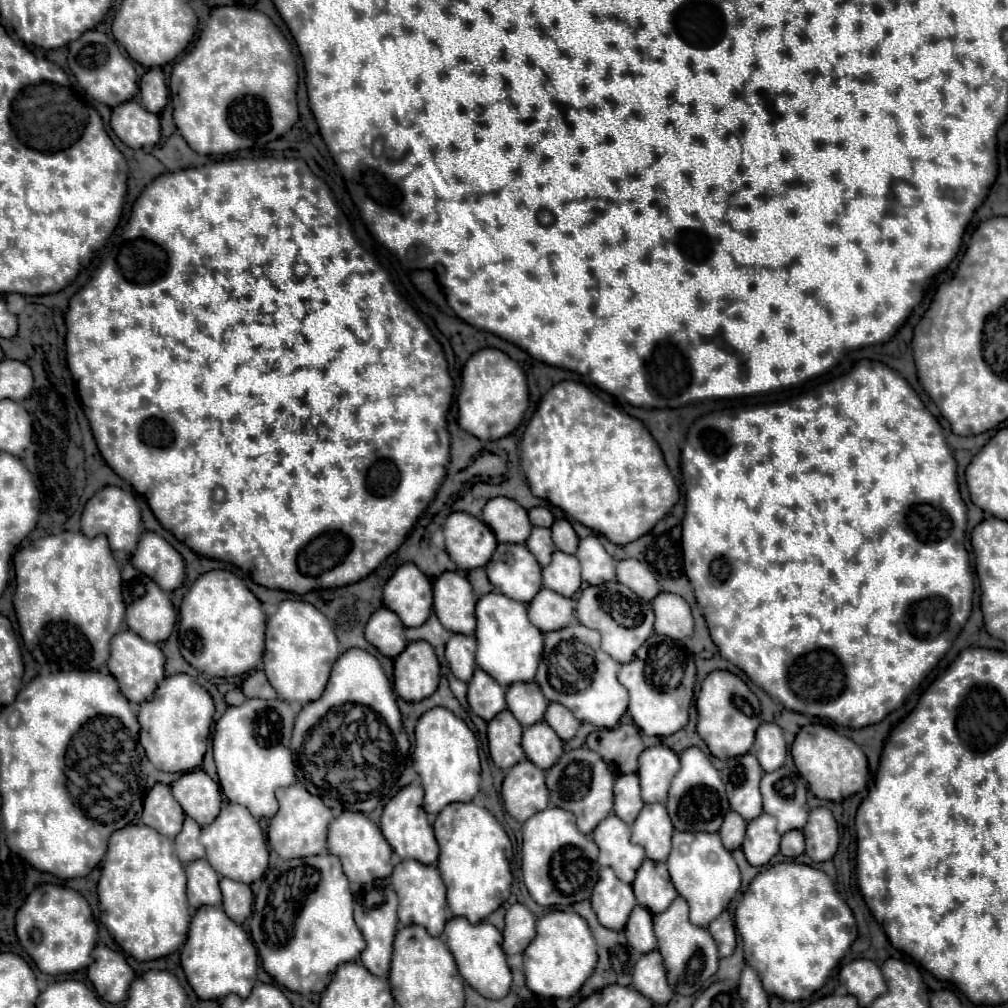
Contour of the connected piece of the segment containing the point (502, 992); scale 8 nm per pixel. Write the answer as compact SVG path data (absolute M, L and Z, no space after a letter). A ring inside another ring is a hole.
M455 917L445 927L447 945L457 961L459 973L463 979L483 997L487 999L503 999L511 987L511 969L507 965L507 955L501 951L501 931L497 931L491 923L471 925L465 917Z

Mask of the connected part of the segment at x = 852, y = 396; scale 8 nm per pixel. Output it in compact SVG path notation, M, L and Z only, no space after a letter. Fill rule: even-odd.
M861 360L849 372L822 385L817 393L804 394L791 403L709 413L695 421L687 433L681 453L682 482L686 495L681 535L685 573L695 589L697 603L705 615L711 639L719 647L721 657L745 671L757 687L761 687L769 697L791 711L829 719L851 729L879 723L891 711L899 709L905 699L921 685L927 673L933 671L971 615L975 587L969 567L969 553L961 543L967 527L967 507L959 493L957 463L953 453L945 443L943 429L933 427L933 423L929 423L929 415L931 411L897 371L877 361ZM715 419L727 419L727 423L731 423L727 427L719 425ZM715 451L719 457L711 465L707 453ZM923 587L929 587L929 595L937 591L937 599L931 597L913 603L913 599L921 599L921 595L925 595ZM849 659L865 659L865 663L857 663L851 669L851 663L847 663Z

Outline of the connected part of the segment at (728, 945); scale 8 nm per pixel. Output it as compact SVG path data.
M723 911L711 925L709 925L709 933L713 935L713 939L717 939L717 947L721 951L721 957L729 957L735 949L735 927L733 921L729 917L727 911Z

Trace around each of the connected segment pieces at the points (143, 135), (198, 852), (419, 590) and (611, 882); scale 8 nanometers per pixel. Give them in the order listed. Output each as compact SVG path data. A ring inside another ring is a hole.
M125 101L113 107L111 129L131 149L159 143L159 117L145 111L137 101Z
M187 817L185 823L183 823L181 833L175 839L175 847L177 847L179 859L183 863L189 863L189 861L205 857L205 849L199 843L199 835L201 835L201 827L197 825L197 821L193 821L193 819Z
M401 565L383 587L383 605L397 613L405 627L421 627L433 607L429 579L417 565Z
M603 867L599 871L599 881L593 887L591 903L603 927L621 931L629 919L629 911L637 905L637 899L631 885L621 883L611 867Z

